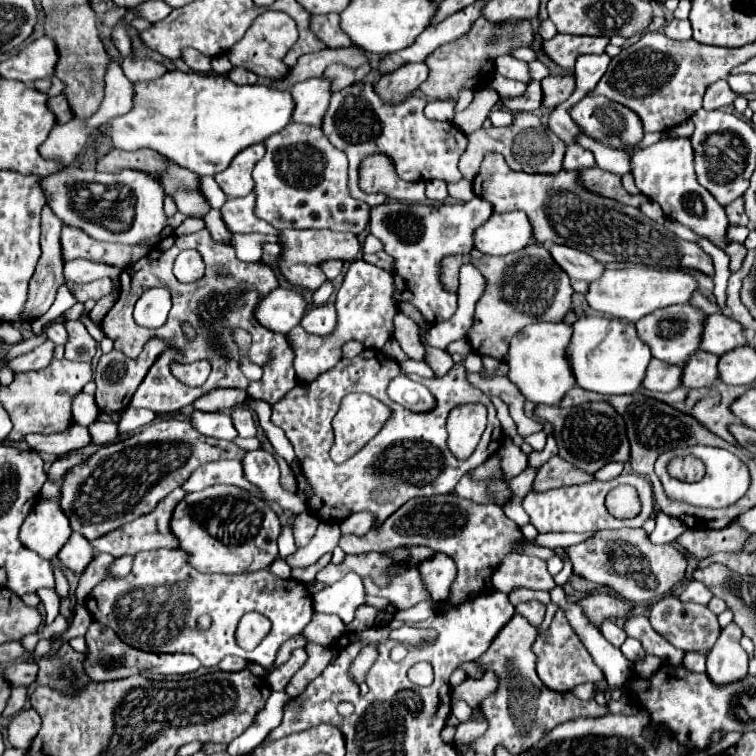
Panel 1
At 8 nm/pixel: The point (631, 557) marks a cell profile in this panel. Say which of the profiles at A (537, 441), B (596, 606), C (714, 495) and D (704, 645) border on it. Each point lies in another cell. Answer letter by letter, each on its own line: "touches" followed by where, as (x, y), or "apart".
A: apart
B: touches (622, 599)
C: apart
D: touches (660, 598)

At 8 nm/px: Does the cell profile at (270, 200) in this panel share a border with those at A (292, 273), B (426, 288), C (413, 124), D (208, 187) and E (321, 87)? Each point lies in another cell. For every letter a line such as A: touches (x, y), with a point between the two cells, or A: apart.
A: touches (319, 229)
B: touches (368, 215)
C: touches (347, 167)
D: apart
E: touches (305, 123)

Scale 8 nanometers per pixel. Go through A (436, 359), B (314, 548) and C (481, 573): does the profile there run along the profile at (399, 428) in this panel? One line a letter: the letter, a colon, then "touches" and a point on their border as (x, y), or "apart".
A: touches (446, 372)
B: touches (331, 520)
C: touches (406, 502)

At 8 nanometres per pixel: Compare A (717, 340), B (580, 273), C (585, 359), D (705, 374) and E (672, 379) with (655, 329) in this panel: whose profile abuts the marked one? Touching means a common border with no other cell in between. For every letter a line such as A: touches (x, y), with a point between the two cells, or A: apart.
A: touches (701, 332)
B: apart
C: touches (643, 341)
D: touches (688, 357)
E: touches (667, 362)

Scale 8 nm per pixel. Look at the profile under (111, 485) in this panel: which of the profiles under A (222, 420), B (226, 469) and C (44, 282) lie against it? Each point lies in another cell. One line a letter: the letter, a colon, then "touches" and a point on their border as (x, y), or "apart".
A: touches (205, 435)
B: touches (208, 462)
C: apart

